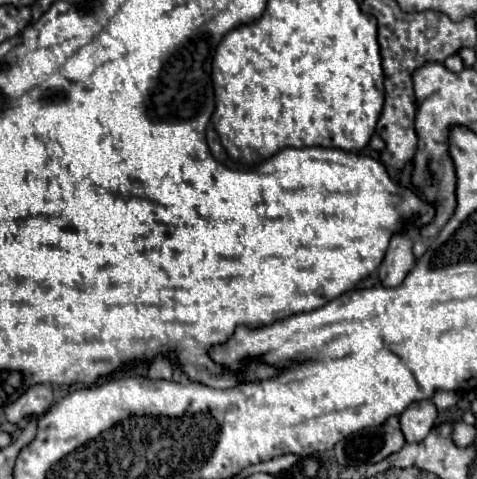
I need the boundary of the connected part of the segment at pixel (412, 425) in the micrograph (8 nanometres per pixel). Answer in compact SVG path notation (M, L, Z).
M428 399L428 401L416 401L412 403L402 415L400 415L400 425L402 425L402 433L406 437L408 443L412 441L422 441L430 429L434 427L434 421L438 417L436 405Z

